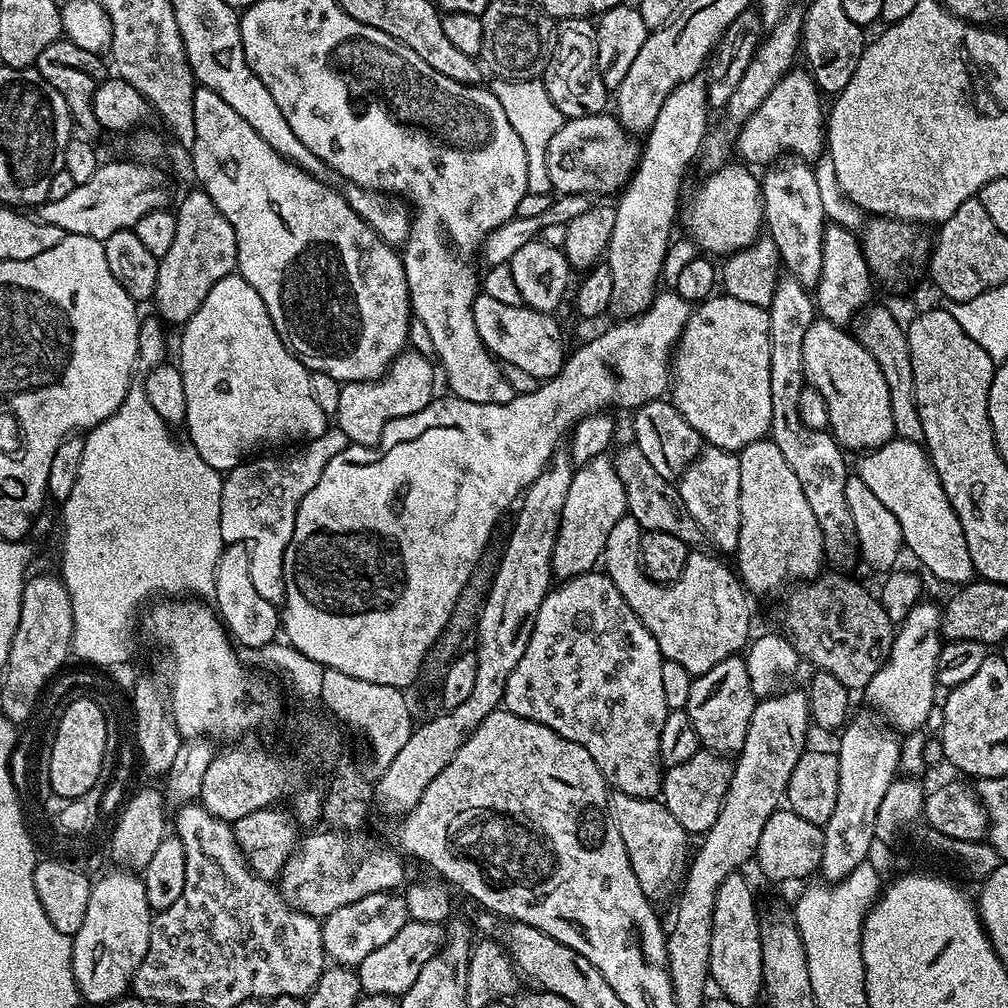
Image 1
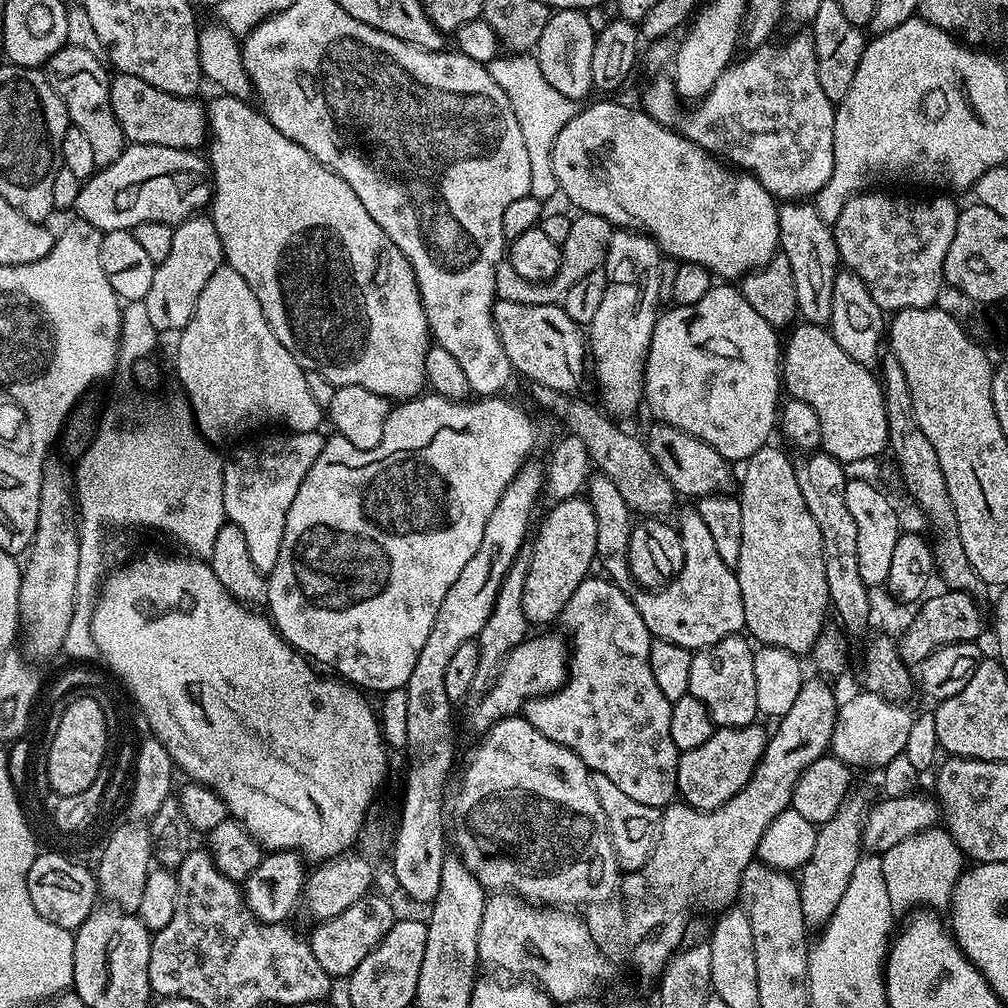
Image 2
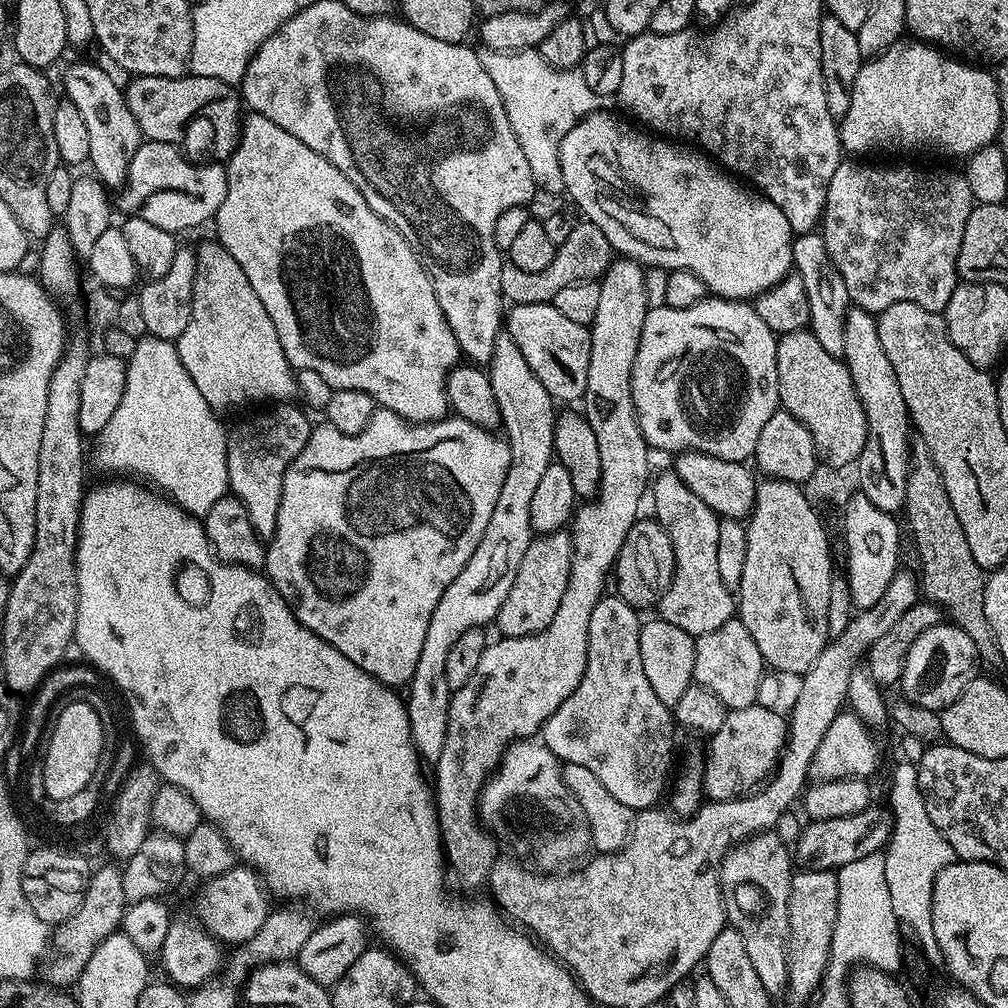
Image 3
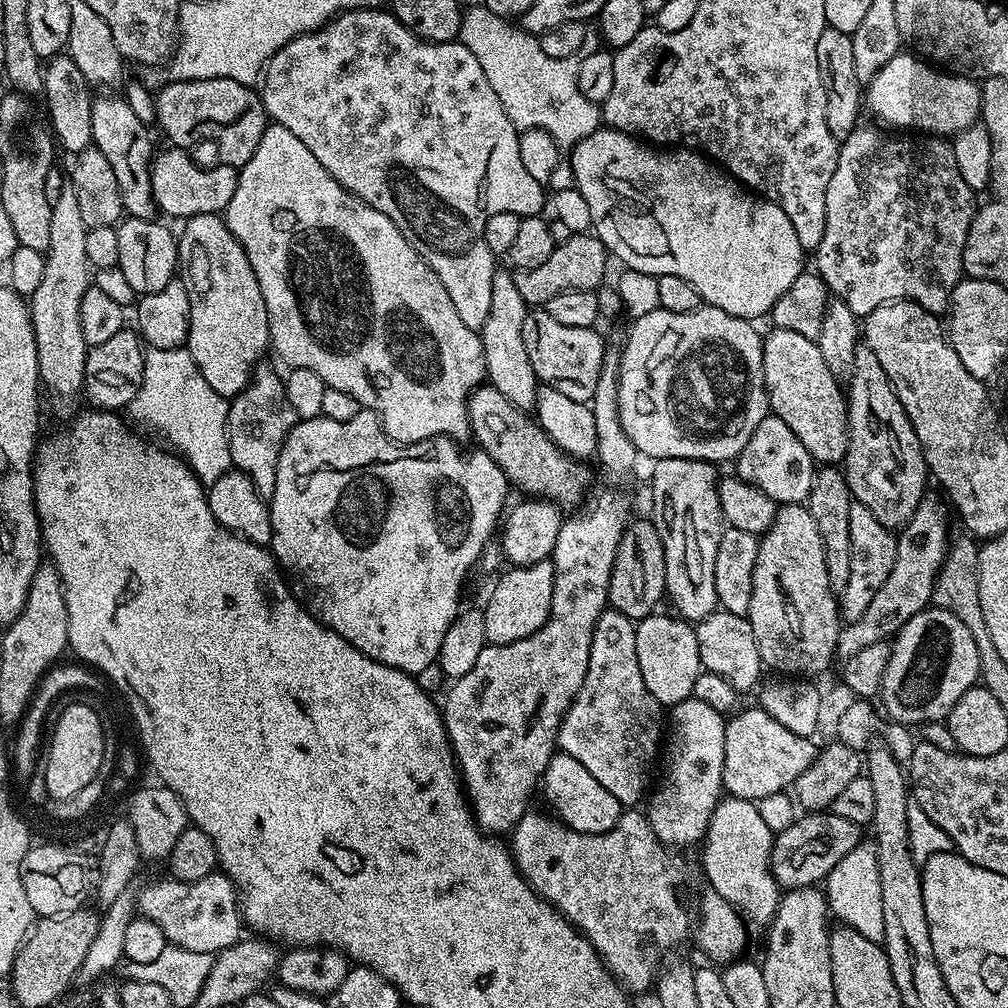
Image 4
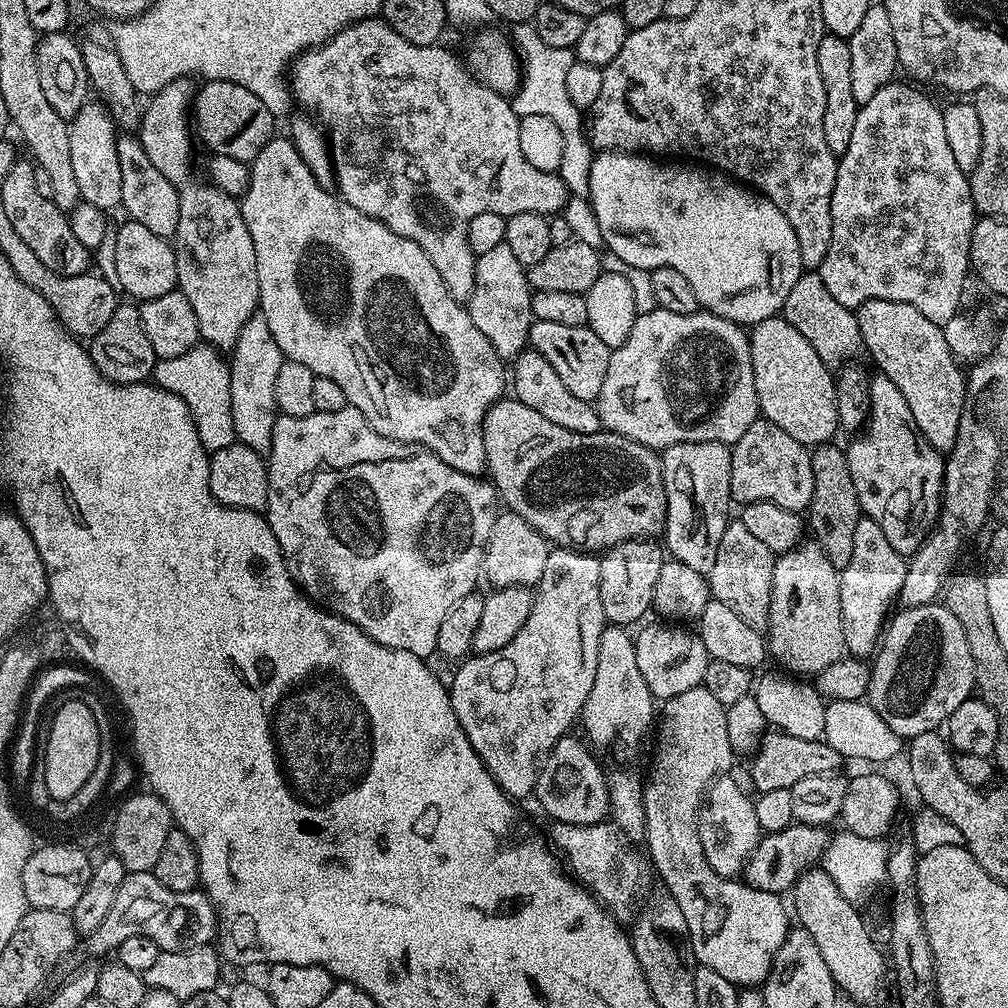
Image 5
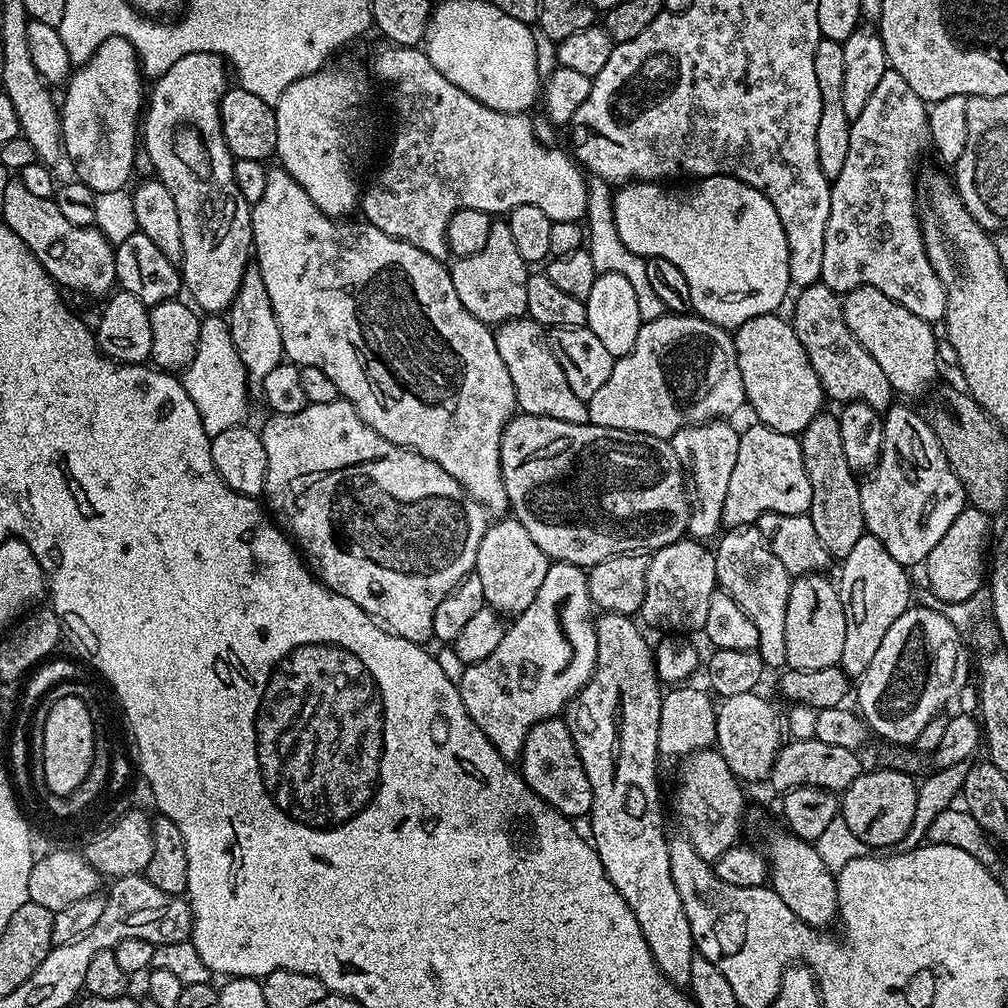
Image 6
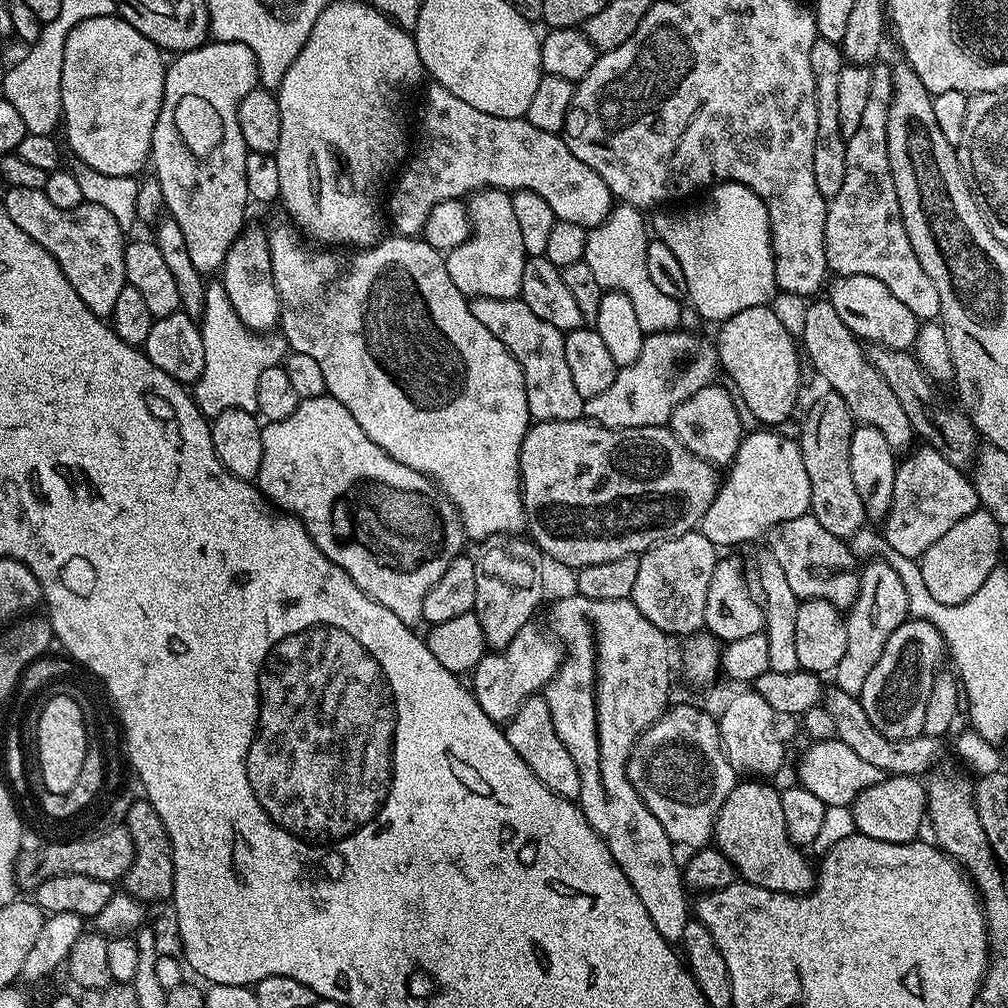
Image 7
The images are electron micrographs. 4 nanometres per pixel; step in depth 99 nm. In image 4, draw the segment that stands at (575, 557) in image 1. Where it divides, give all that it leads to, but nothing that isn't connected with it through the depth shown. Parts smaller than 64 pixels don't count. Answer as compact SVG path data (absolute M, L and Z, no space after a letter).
M551 559L512 566L507 570L509 572L499 573L500 581L493 586L488 601L482 604L488 644L509 644L530 638L530 634L537 632L548 621L550 614L554 598L554 566Z

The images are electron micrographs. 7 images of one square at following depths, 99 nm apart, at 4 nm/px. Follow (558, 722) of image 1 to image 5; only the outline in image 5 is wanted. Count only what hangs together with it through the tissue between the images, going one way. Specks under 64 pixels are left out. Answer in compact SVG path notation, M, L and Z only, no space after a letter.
M608 624L602 630L602 638L598 638L598 666L594 674L594 686L590 686L590 694L586 694L586 702L580 711L579 727L584 727L583 739L593 749L612 748L616 743L632 748L654 724L654 697L650 694L650 686L642 678L642 670L638 670L638 654L633 633L627 627Z

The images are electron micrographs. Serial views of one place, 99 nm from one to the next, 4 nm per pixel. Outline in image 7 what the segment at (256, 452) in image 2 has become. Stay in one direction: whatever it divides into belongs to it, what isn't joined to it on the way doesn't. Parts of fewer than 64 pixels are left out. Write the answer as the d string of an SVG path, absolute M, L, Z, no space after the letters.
M249 223L245 226L238 238L234 238L222 269L222 283L230 298L230 304L245 324L260 334L271 333L280 323L280 299L278 286L274 284L274 266L268 234L269 229L260 224Z

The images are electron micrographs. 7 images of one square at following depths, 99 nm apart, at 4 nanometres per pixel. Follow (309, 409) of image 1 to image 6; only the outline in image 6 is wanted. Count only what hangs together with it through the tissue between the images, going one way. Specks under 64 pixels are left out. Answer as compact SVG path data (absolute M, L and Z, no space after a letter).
M186 54L186 58L178 58L166 74L155 77L153 84L156 85L153 88L151 85L142 116L142 148L150 154L155 179L161 180L174 197L178 223L182 225L182 258L178 262L182 284L192 295L191 303L204 314L224 314L232 307L254 252L252 210L236 185L234 157L226 146L220 121L220 99L230 84L227 75L226 62L218 54Z

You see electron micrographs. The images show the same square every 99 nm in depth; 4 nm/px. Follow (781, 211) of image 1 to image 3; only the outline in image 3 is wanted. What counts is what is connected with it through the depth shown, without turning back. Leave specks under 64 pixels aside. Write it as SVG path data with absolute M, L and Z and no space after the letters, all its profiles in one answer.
M819 231L805 232L793 239L792 267L802 278L802 286L806 286L806 302L810 302L808 328L830 354L843 357L846 350L846 314L850 301L846 282L842 282L842 274L838 274Z

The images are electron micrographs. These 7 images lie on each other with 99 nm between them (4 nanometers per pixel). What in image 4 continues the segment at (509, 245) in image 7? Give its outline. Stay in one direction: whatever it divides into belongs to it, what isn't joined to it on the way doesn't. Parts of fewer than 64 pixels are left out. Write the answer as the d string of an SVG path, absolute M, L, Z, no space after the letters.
M496 270L490 286L490 312L486 314L484 325L478 329L486 358L486 380L494 390L498 390L498 394L502 394L502 398L525 410L535 409L538 387L534 366L530 366L530 354L526 354L526 346L522 342L522 322L526 322L529 311L529 304L522 294L518 294L518 286L514 286L512 272Z

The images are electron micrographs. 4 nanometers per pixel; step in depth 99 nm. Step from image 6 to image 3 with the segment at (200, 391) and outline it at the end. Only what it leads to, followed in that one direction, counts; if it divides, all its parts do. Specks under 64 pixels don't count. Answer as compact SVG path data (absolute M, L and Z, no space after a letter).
M145 335L143 338L136 340L137 352L127 361L126 390L122 394L122 402L118 402L118 410L114 410L110 422L106 422L106 426L94 440L94 444L96 444L96 464L102 471L112 472L108 474L115 474L120 478L135 478L137 481L159 490L169 500L175 500L177 506L183 508L191 516L202 518L214 506L214 502L218 502L218 498L222 498L229 491L228 432L226 428L220 425L220 420L216 417L219 415L209 406L206 398L202 398L201 392L198 391L198 386L194 386L194 378L190 378L190 374L186 374L186 366L182 366L182 362L177 358L173 348L173 341L163 340L157 336Z

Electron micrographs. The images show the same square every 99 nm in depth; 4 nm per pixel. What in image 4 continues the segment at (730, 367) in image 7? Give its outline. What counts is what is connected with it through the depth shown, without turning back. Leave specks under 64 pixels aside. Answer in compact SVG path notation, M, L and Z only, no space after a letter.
M773 327L771 331L763 337L762 354L771 415L782 418L794 430L817 465L843 465L848 449L848 401L841 381L826 366L815 340L785 328Z

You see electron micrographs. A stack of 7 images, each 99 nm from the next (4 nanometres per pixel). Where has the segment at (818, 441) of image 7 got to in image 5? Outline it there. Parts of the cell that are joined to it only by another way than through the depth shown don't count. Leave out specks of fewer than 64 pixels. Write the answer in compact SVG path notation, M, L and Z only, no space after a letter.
M836 442L818 444L811 449L814 470L814 494L806 509L806 524L813 532L814 542L830 558L838 570L850 566L850 553L854 551L854 526L862 518L858 494L854 490L854 478L850 478L848 454Z

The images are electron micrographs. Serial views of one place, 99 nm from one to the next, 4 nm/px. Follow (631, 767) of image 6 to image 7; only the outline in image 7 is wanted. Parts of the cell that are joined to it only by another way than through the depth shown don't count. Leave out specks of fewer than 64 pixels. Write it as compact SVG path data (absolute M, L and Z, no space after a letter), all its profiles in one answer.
M571 594L572 596L564 596L552 608L552 620L556 623L555 635L566 645L567 659L576 662L576 668L580 668L580 662L586 662L591 659L595 666L596 685L594 686L594 694L596 695L596 710L597 710L597 738L598 738L598 756L601 762L601 778L602 785L606 792L607 811L600 812L600 816L592 816L592 820L596 820L596 824L592 827L597 834L604 839L606 846L610 850L610 854L614 854L614 862L618 862L618 866L622 870L622 874L626 874L626 878L630 882L630 886L634 886L634 894L638 894L638 898L642 898L642 906L646 906L646 914L650 914L650 922L654 922L654 930L658 930L658 934L662 934L662 938L666 938L670 942L680 942L684 939L684 931L690 919L690 900L686 895L684 886L684 878L682 875L681 865L676 864L677 849L672 843L672 839L666 834L666 830L662 830L662 822L658 822L658 818L654 818L650 814L650 810L646 806L646 802L642 802L642 798L638 794L638 790L634 790L634 786L628 777L628 759L636 745L636 739L649 727L656 719L658 719L665 710L669 707L670 699L668 695L672 692L672 660L668 657L668 642L670 636L654 626L638 606L635 605L631 598L626 600L591 600L579 594Z

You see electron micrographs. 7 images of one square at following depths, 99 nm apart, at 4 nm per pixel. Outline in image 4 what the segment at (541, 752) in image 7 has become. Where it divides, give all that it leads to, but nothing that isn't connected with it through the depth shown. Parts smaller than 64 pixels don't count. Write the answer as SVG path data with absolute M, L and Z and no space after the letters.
M559 750L552 753L542 777L542 792L543 788L544 796L553 808L551 811L560 823L575 832L602 834L618 822L622 811L618 798L614 798L614 794L610 794L610 790L606 790L606 786L602 786L602 782L598 782L598 778L594 778L582 762L578 762L578 758L570 758L570 754Z

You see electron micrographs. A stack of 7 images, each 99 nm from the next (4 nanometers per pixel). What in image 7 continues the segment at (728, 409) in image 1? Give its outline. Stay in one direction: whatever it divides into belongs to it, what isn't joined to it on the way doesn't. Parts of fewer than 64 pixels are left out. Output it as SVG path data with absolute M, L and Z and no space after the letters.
M653 332L645 335L644 349L637 361L617 371L614 382L602 394L584 401L584 416L593 424L607 428L645 428L664 426L676 407L690 394L698 394L713 383L721 371L716 345L692 332Z

